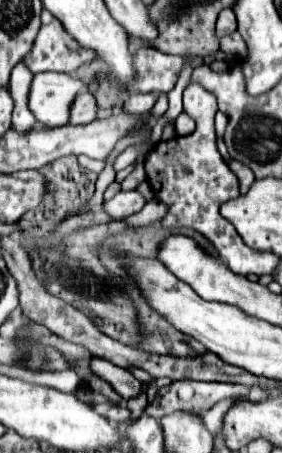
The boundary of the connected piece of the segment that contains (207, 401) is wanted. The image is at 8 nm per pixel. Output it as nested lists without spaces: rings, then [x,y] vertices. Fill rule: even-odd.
[[[180,380],[172,382],[170,388],[162,388],[156,392],[154,400],[146,404],[144,412],[148,416],[156,416],[158,420],[168,412],[188,410],[200,414],[202,410],[212,408],[218,400],[236,400],[236,398],[254,398],[254,388],[240,388],[236,384],[216,384],[216,382],[192,382]],[[162,394],[162,400],[160,400]]]

